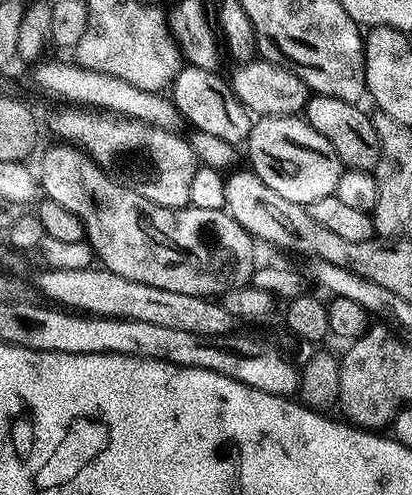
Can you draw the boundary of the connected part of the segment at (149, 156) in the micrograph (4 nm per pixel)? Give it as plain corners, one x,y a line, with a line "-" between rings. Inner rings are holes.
64,106
52,120
52,132
60,139
57,141
85,152
97,166
142,194
142,198
167,208
189,207
190,182
194,182
198,161
187,139
176,132
169,135
116,118
85,115
84,106

